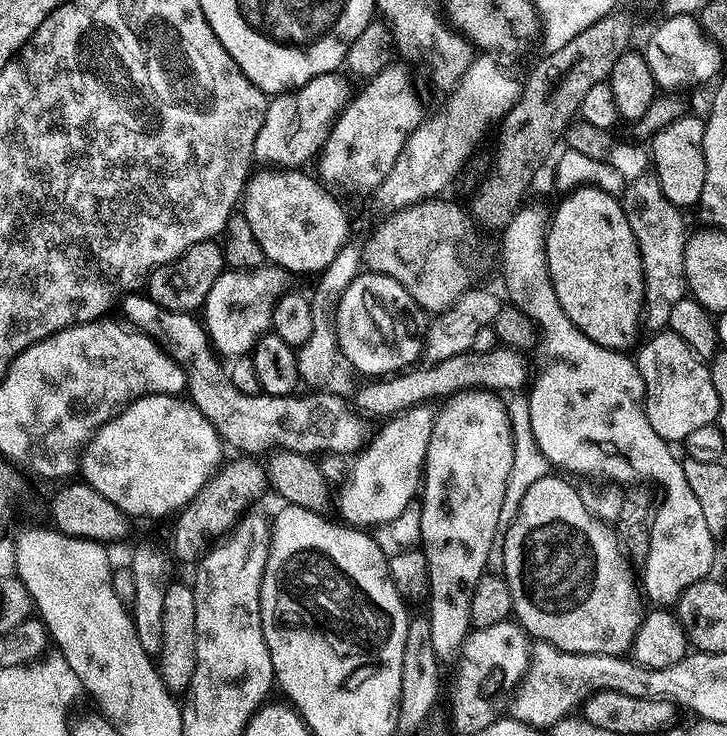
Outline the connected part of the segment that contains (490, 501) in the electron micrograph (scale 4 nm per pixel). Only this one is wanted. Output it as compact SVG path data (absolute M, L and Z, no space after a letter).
M474 390L449 399L441 412L435 413L432 421L432 433L430 434L430 446L426 450L426 458L424 459L424 470L422 473L422 499L419 501L420 509L420 544L426 554L426 562L428 563L428 586L427 595L429 598L429 608L426 609L426 615L430 622L431 641L434 644L439 659L446 662L451 656L454 658L461 655L464 647L464 639L468 637L472 628L472 619L470 618L470 598L474 598L474 586L478 586L478 578L482 578L486 574L484 568L488 564L488 559L492 556L492 543L497 543L498 533L501 531L498 526L498 518L502 510L502 498L506 498L506 482L510 478L510 466L514 466L514 438L510 430L510 418L505 401L499 395L483 390Z

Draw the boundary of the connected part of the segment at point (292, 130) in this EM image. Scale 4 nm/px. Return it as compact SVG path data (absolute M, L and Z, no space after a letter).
M327 72L301 88L291 92L273 95L268 102L266 118L258 138L254 138L252 159L257 165L273 164L276 170L300 170L308 159L315 157L324 147L324 140L332 128L333 121L339 116L350 99L348 84L340 74Z

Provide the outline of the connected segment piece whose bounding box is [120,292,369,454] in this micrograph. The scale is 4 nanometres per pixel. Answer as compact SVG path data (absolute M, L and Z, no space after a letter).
M142 292L128 293L121 299L121 304L125 316L123 319L135 331L151 337L177 364L187 366L187 395L216 427L221 441L229 449L237 448L240 451L237 453L240 454L267 453L278 447L305 454L352 454L365 443L369 425L360 416L348 420L348 416L340 412L340 403L345 400L343 395L338 394L334 400L328 400L332 392L320 390L316 392L320 400L311 400L308 394L301 395L300 400L296 400L292 396L242 394L242 390L238 390L238 386L230 382L225 365L219 364L221 361L208 339L203 323L193 313L166 310Z

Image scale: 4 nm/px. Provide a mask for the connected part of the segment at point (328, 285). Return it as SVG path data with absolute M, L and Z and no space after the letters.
M355 240L344 244L330 266L324 268L317 277L314 292L310 294L310 316L313 319L313 329L310 338L297 349L296 362L298 364L300 382L308 385L309 389L318 390L325 387L334 374L337 362L340 362L340 344L337 342L337 306L341 302L342 294L363 271L363 245Z

